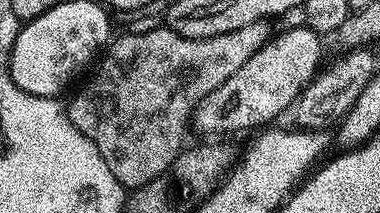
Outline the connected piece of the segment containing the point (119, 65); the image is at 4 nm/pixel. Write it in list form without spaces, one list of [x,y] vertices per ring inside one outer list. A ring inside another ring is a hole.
[[[257,20],[249,26],[242,26],[240,30],[232,30],[228,34],[218,34],[216,38],[184,38],[180,34],[176,34],[171,28],[159,26],[151,32],[134,32],[131,36],[122,36],[118,41],[115,39],[113,43],[105,49],[104,55],[97,61],[98,69],[94,72],[94,77],[71,98],[68,103],[68,115],[72,126],[77,132],[82,134],[84,138],[88,138],[96,146],[96,150],[100,150],[100,158],[104,158],[104,162],[108,162],[108,170],[112,170],[112,174],[116,176],[116,182],[120,182],[123,188],[133,190],[135,188],[143,188],[148,182],[152,182],[160,174],[164,174],[168,170],[168,166],[172,166],[172,162],[184,150],[187,143],[186,131],[191,131],[192,117],[198,104],[207,96],[212,94],[212,90],[216,90],[216,86],[220,86],[224,82],[228,82],[228,78],[232,78],[232,74],[236,74],[236,70],[240,70],[240,66],[244,66],[244,62],[248,62],[248,58],[252,58],[252,54],[256,54],[256,50],[260,50],[272,38],[271,21]]]

